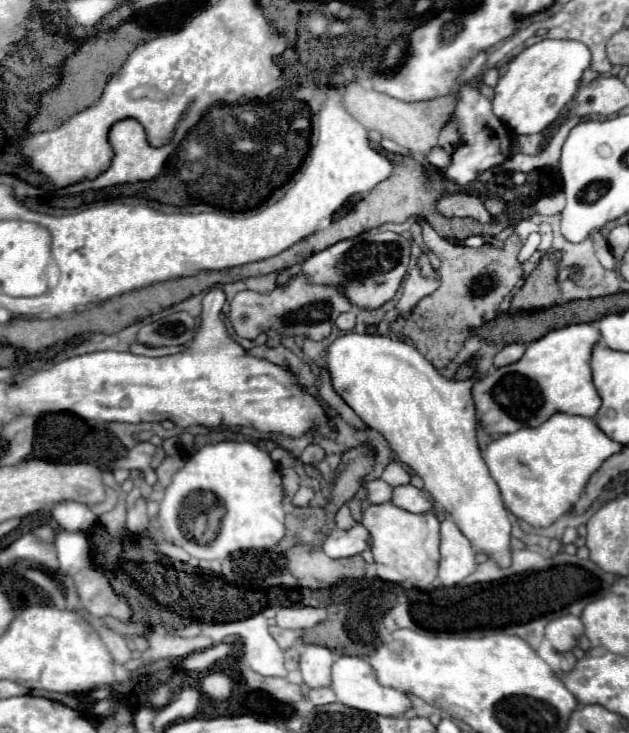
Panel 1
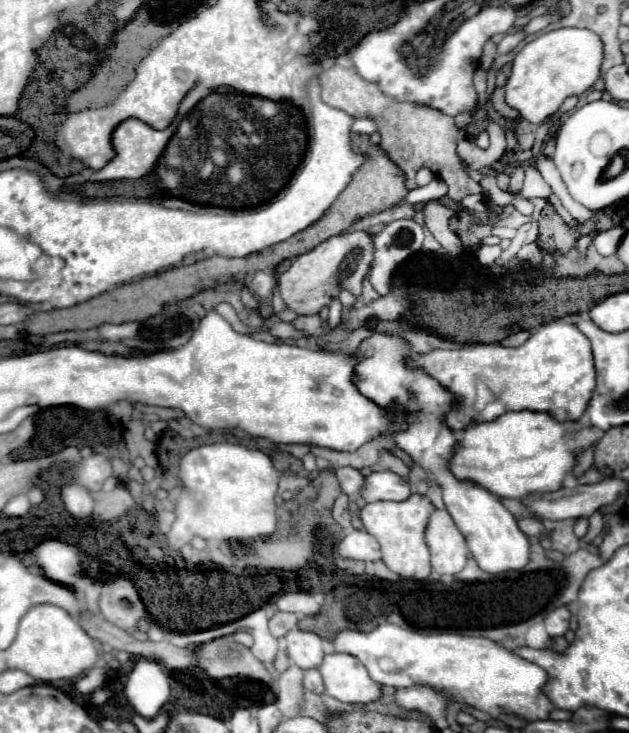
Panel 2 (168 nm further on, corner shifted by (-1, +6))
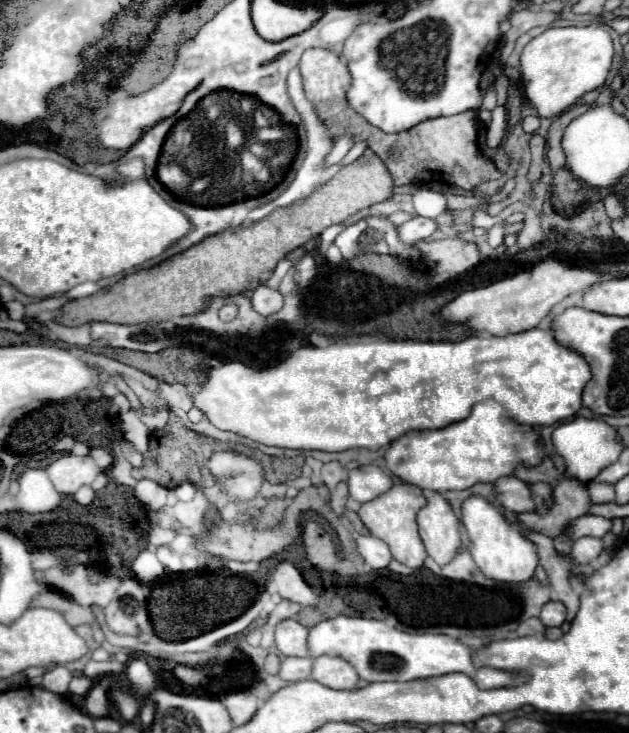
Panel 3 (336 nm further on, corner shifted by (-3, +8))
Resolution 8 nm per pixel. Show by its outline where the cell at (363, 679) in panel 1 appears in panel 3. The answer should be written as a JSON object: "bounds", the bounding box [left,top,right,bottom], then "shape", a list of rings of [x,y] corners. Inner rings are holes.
{"bounds":[311,656,361,690],"shape":[[[339,656],[315,658],[311,678],[317,680],[319,684],[325,684],[337,690],[353,690],[359,686],[359,680],[361,680],[357,676],[357,670],[347,660],[341,660]]]}

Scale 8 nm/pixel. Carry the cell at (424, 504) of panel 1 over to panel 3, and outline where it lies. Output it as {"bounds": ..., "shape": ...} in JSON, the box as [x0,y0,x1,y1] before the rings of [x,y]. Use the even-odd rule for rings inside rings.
{"bounds":[347,464,395,502],"shape":[[[369,464],[369,466],[351,470],[347,484],[349,484],[349,494],[353,500],[369,502],[385,494],[395,484],[395,478],[389,476],[389,472],[385,472],[377,464]]]}

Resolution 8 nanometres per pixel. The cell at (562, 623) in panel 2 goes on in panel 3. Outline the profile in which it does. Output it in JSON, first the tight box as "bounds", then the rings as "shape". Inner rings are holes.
{"bounds":[541,602,565,628],"shape":[[[547,602],[541,610],[541,622],[547,626],[547,628],[553,628],[553,626],[561,626],[565,622],[565,604],[563,602]]]}

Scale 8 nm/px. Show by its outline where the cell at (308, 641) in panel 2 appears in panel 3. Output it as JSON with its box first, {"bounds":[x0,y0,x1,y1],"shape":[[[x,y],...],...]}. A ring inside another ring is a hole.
{"bounds":[275,618,311,658],"shape":[[[293,618],[283,620],[283,622],[275,628],[275,644],[277,644],[277,650],[279,650],[283,656],[311,658],[311,656],[309,656],[307,638],[309,638],[309,628],[305,628],[303,624],[299,624],[299,622],[293,620]]]}

